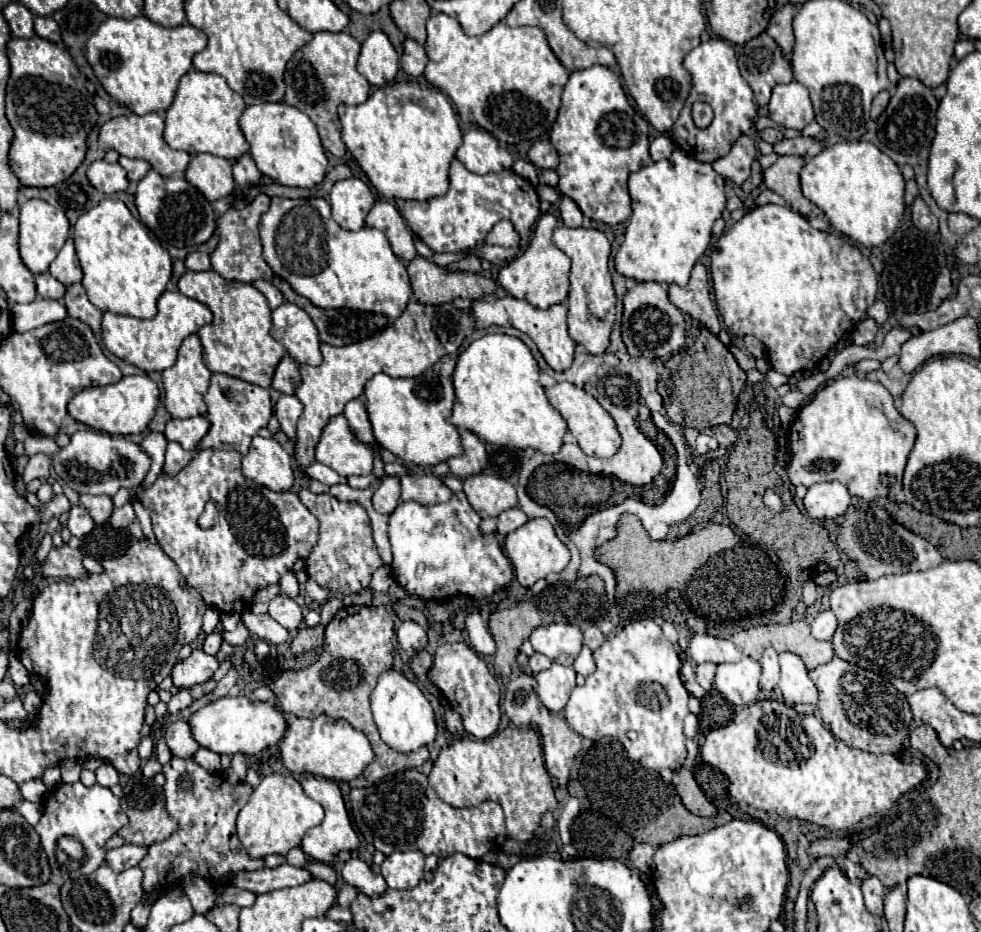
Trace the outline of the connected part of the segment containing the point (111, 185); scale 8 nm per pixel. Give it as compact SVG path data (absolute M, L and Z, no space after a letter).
M95 160L87 168L87 178L99 192L105 194L123 192L129 186L125 170L119 164L109 164L105 160Z

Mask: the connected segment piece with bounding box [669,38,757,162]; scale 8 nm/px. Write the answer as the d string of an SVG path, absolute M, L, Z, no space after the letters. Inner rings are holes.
M711 38L707 42L701 42L697 48L693 48L685 56L683 66L691 74L691 90L689 90L689 98L687 98L677 122L671 126L669 136L673 136L673 142L687 156L691 156L699 162L713 162L713 160L729 154L731 144L741 134L749 132L749 128L753 126L753 120L757 116L757 106L753 102L751 88L747 86L747 82L743 82L743 76L739 74L737 56L735 56L733 48L729 46L729 42L725 42L721 38ZM697 100L711 104L711 108L715 110L713 122L703 130L697 128L691 120L691 104Z

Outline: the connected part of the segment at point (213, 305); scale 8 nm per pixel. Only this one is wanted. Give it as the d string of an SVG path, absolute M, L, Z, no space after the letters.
M185 272L179 278L179 292L203 302L213 312L213 322L203 326L197 336L203 344L203 362L211 372L223 372L251 384L269 388L275 366L287 354L285 346L271 338L271 308L267 298L253 284L227 282L217 272Z

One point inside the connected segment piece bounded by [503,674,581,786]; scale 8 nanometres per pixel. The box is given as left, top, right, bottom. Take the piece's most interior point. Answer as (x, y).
(522, 706)

